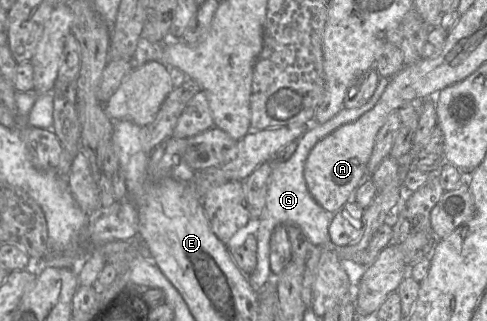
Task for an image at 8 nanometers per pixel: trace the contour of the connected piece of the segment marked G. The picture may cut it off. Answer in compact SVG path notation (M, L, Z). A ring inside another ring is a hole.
M380 77L375 92L363 106L353 109L342 108L334 117L325 123L311 124L302 137L299 138L295 152L287 161L278 162L275 161L275 157L272 160L272 170L268 180L265 206L257 219L252 219L250 222L248 221L244 226L249 226L250 229L255 227L257 230L257 235L255 236L257 241L257 264L255 270L248 275L248 281L256 293L260 291L269 279L274 280L275 278L269 267L269 243L272 231L276 226L297 225L312 245L321 248L330 247L329 225L334 213L326 211L310 194L304 178L306 159L317 142L342 125L357 120L367 111L372 109L383 94L388 82L389 78Z

